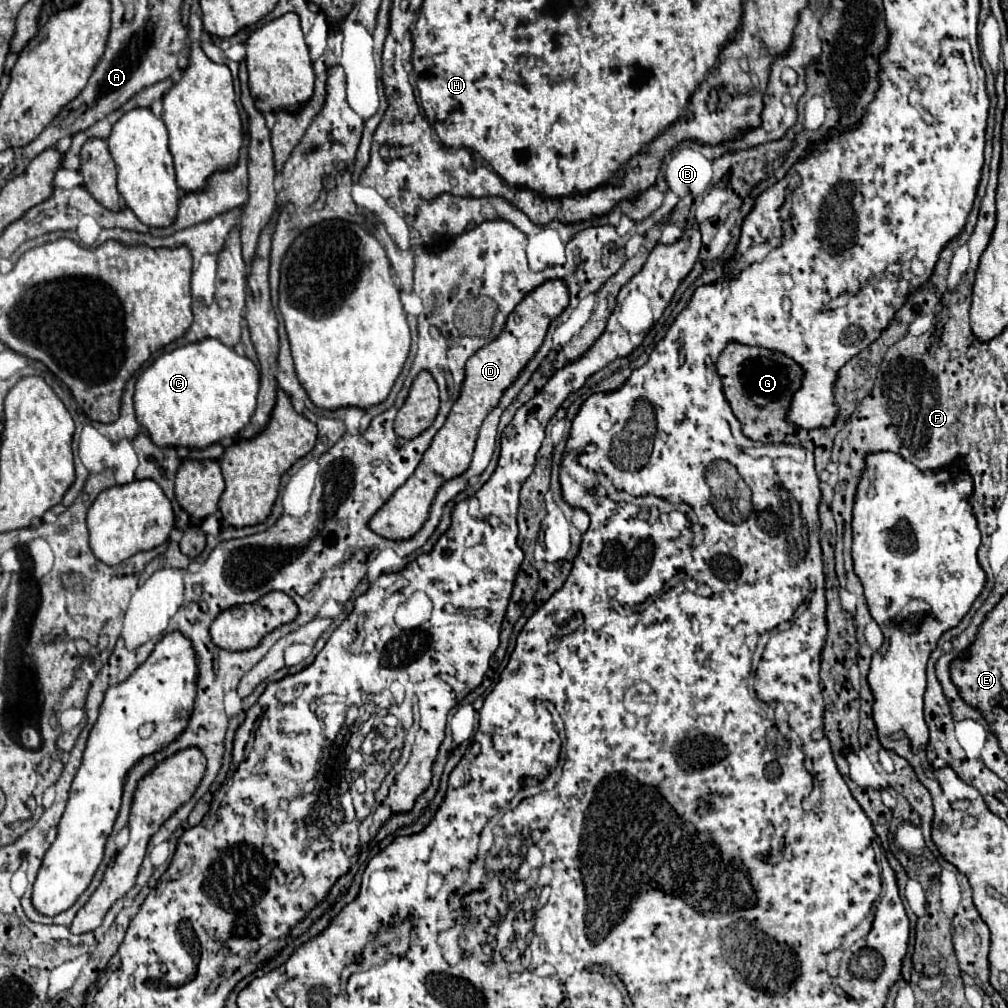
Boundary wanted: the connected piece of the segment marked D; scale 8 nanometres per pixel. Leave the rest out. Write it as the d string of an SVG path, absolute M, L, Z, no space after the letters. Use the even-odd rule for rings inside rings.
M549 279L543 285L535 287L531 293L523 297L523 301L513 309L507 317L503 331L485 347L477 349L465 363L465 381L461 383L461 393L453 403L443 427L433 437L431 445L423 453L421 463L415 473L385 501L385 505L371 517L369 529L385 539L409 539L419 531L419 527L427 519L427 511L439 491L439 487L451 479L461 475L473 457L475 439L479 427L487 413L499 403L503 391L517 379L521 369L529 363L529 359L541 347L549 323L561 315L561 311L569 305L569 289L563 279Z

